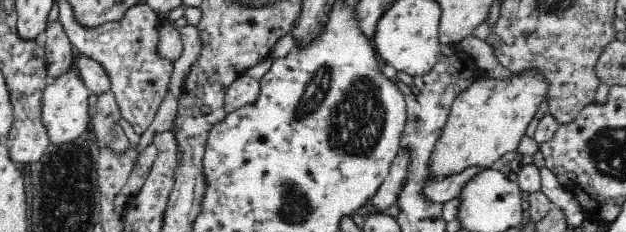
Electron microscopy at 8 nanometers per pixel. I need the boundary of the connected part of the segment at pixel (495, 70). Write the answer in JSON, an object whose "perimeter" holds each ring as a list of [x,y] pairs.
{"perimeter":[[[471,34],[457,43],[455,48],[456,50],[467,52],[467,55],[475,60],[477,67],[485,70],[486,77],[502,79],[506,76],[505,67],[499,63],[493,48],[486,40],[481,40]]]}

